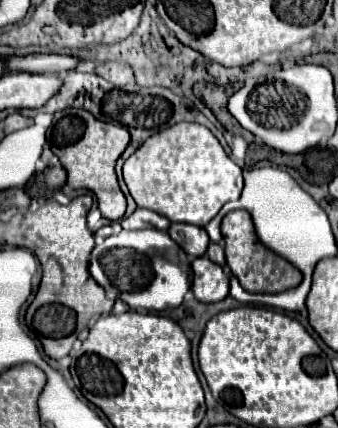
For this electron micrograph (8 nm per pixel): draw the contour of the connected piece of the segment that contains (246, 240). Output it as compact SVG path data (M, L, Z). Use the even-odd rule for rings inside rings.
M231 211L223 217L221 223L221 233L225 239L225 257L231 273L239 279L241 287L249 293L279 293L293 289L301 283L301 271L291 265L287 259L281 255L273 253L265 245L259 243L259 237L255 233L251 215L247 211Z

